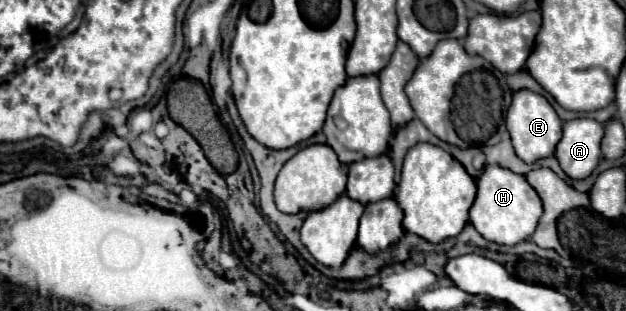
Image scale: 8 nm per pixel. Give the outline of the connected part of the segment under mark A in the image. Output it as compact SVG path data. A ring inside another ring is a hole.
M572 119L564 123L564 135L556 145L554 157L562 171L576 181L586 179L600 163L600 141L604 125L594 119Z

